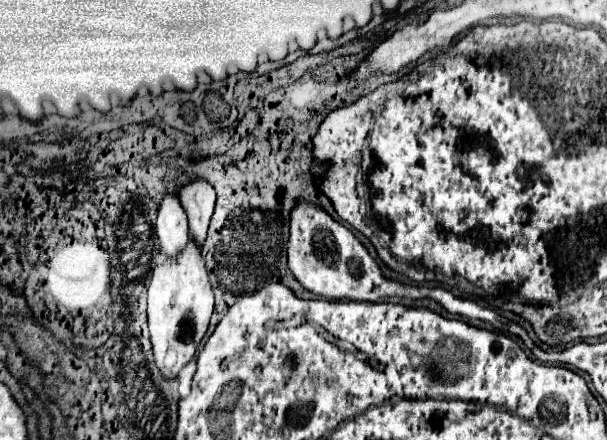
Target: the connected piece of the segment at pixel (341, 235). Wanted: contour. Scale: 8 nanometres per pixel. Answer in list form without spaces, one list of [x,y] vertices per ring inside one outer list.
[[[300,200],[290,210],[290,238],[288,238],[288,268],[294,278],[312,294],[322,298],[348,298],[348,300],[364,300],[364,302],[378,302],[388,296],[408,296],[408,298],[434,298],[438,300],[448,312],[490,322],[496,330],[504,330],[508,320],[498,312],[476,304],[474,300],[454,296],[444,288],[426,288],[426,286],[412,286],[398,280],[390,280],[382,274],[378,262],[368,254],[364,244],[342,224],[338,224],[320,204],[310,200]]]

